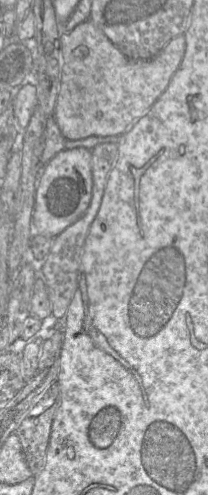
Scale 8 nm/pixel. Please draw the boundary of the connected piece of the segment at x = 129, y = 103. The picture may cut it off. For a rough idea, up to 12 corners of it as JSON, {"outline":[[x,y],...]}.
{"outline":[[90,18],[60,35],[53,113],[68,140],[121,136],[181,65],[186,37],[125,56]]}

